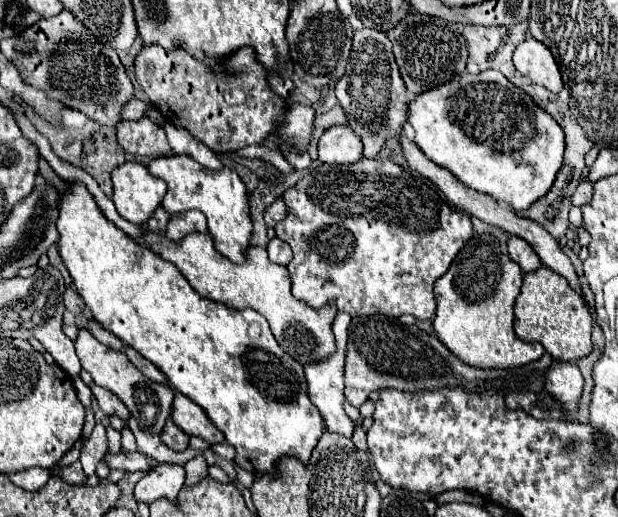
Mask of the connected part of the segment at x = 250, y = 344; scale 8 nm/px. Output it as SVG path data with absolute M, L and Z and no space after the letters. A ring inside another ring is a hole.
M69 182L69 188L67 188L65 192L59 192L57 232L59 232L57 250L59 250L61 258L63 258L65 268L69 270L69 274L71 274L75 286L77 286L79 296L83 298L85 306L91 310L91 318L93 318L103 330L113 332L113 334L115 334L119 340L123 340L127 346L135 348L141 356L145 356L147 360L155 362L177 392L185 394L187 398L191 398L193 402L197 402L197 404L205 410L205 414L209 416L209 420L225 434L225 440L235 446L235 450L237 450L235 462L237 462L241 468L253 472L255 476L261 476L261 474L267 474L267 472L275 472L273 464L275 464L279 458L283 458L283 456L297 456L297 458L303 460L303 462L309 460L311 450L315 448L319 436L321 436L323 430L325 430L323 418L319 416L319 410L311 404L311 400L307 398L307 382L305 382L305 376L303 376L303 366L281 350L281 346L279 346L277 340L273 338L273 332L271 332L267 320L265 320L259 312L255 312L255 310L251 310L251 308L247 308L247 310L231 310L231 308L227 308L227 306L223 308L223 304L219 304L219 302L215 304L213 300L201 298L201 296L191 288L191 284L187 282L187 278L175 268L175 264L163 260L159 254L151 252L149 248L139 246L131 236L127 236L127 234L125 234L123 230L119 230L111 220L107 220L105 214L101 212L101 208L97 206L95 198L93 198L91 192L87 190L87 186L81 184L81 182Z

